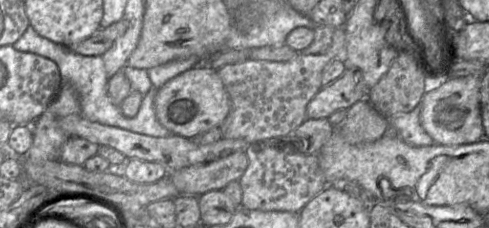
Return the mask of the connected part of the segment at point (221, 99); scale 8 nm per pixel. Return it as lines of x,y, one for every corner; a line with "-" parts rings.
200,65
174,77
158,88
155,110
159,122
172,135
193,138
213,127
220,127
230,111
230,99
217,70

